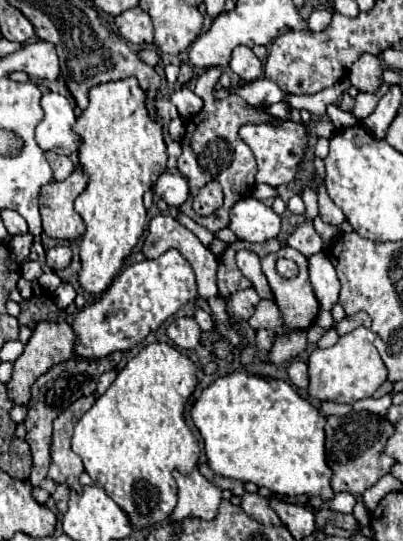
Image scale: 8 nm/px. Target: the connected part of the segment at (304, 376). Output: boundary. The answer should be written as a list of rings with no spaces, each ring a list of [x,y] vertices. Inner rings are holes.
[[[296,359],[290,363],[290,369],[288,369],[288,375],[290,375],[290,381],[298,387],[298,389],[306,389],[308,387],[308,369],[306,369],[306,363]]]

